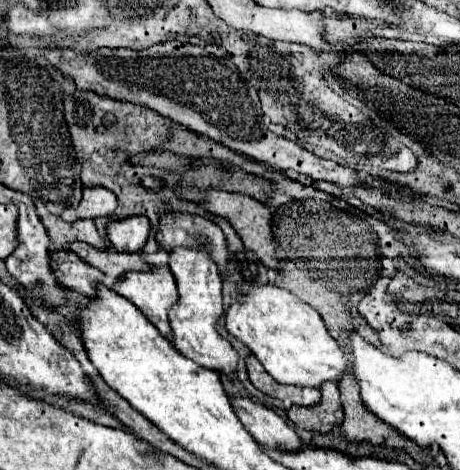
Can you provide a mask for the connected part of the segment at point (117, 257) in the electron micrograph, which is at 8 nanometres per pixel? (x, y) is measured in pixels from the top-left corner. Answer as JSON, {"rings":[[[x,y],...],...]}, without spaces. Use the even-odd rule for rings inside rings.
{"rings":[[[74,242],[70,244],[70,250],[76,252],[84,262],[92,264],[94,268],[98,268],[100,272],[104,272],[106,276],[112,278],[120,278],[126,272],[150,272],[154,270],[154,266],[146,264],[140,254],[130,254],[130,252],[102,252],[90,244],[84,242]]]}

